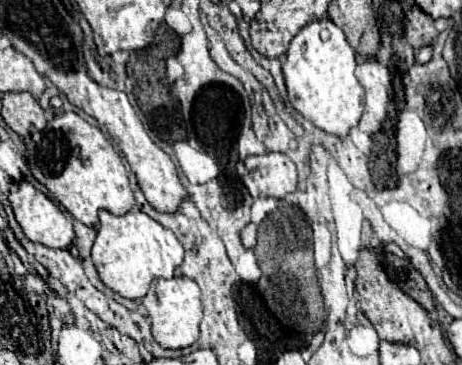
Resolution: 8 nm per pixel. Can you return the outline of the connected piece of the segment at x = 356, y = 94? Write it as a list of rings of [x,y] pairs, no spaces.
[[[326,16],[314,20],[292,38],[282,64],[288,100],[320,130],[334,136],[346,136],[348,130],[358,124],[364,110],[364,88],[358,82],[354,68],[356,52],[346,42],[344,32]]]

